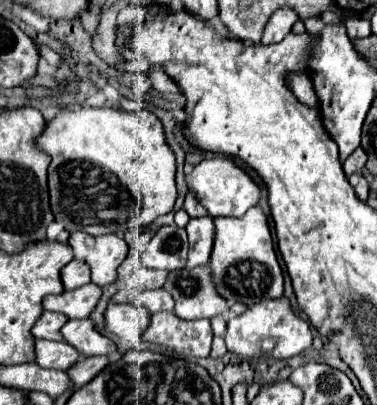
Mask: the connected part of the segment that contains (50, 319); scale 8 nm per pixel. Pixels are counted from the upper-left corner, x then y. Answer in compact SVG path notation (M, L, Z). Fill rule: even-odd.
M42 312L42 316L36 320L32 326L32 336L34 338L46 338L46 340L62 340L60 338L60 328L66 324L64 314L56 312Z

